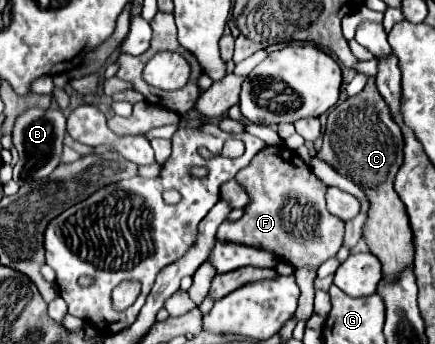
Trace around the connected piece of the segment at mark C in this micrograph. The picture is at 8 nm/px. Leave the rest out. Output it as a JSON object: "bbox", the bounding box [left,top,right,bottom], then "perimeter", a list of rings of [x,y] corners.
{"bbox":[315,77,415,283],"perimeter":[[[367,77],[367,85],[359,95],[343,101],[341,105],[335,105],[329,111],[327,129],[323,135],[323,147],[315,155],[317,159],[331,165],[339,175],[347,173],[347,177],[353,183],[357,183],[369,197],[371,207],[367,213],[363,237],[369,245],[369,251],[377,255],[377,259],[383,265],[385,283],[395,281],[401,275],[401,271],[411,267],[415,255],[409,217],[405,205],[401,203],[399,195],[393,189],[393,179],[403,163],[403,147],[405,147],[405,139],[401,127],[393,121],[389,105],[377,91],[375,79]]]}

